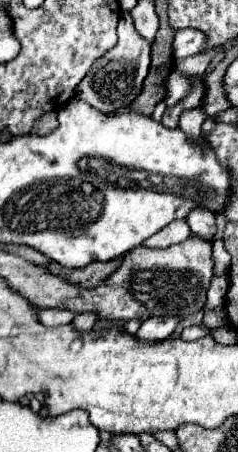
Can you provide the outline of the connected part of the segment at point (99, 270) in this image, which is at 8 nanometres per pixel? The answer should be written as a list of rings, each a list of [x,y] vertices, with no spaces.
[[[121,258],[119,260],[111,260],[107,264],[103,262],[95,262],[95,264],[89,264],[85,268],[79,268],[79,270],[69,270],[69,268],[61,268],[59,264],[51,262],[47,268],[51,272],[57,272],[61,274],[63,278],[67,278],[69,282],[79,282],[81,286],[93,286],[93,284],[99,284],[103,278],[107,278],[111,274],[111,270],[115,270],[117,266],[121,264]]]

